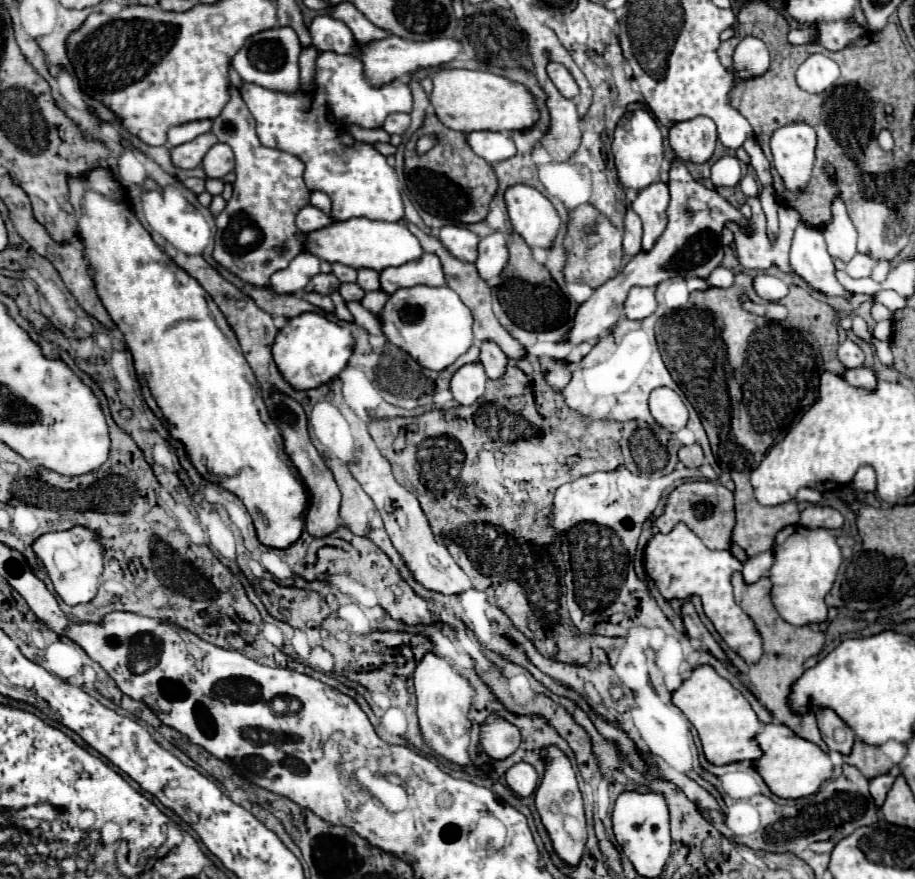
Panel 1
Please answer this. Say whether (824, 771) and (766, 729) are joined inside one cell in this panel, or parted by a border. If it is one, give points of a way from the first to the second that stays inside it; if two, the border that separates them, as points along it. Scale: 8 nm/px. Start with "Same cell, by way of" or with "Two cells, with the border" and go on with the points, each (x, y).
Same cell, by way of (793, 757)

